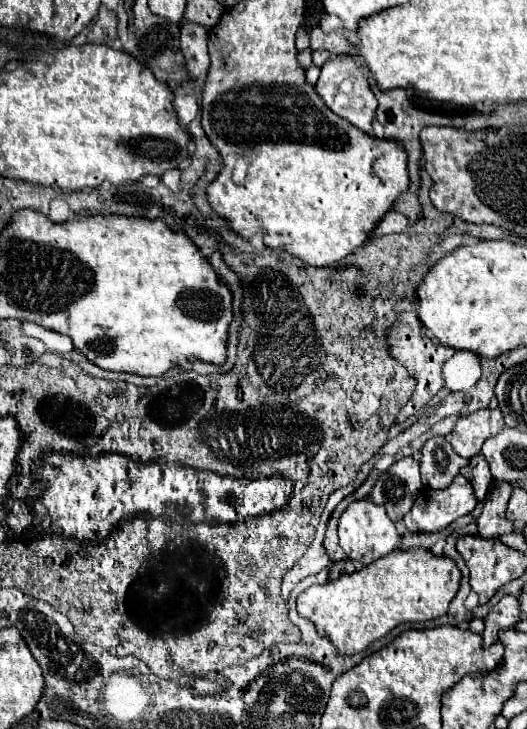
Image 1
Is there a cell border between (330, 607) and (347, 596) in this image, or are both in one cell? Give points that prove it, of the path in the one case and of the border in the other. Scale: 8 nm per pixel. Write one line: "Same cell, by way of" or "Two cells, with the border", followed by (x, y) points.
Same cell, by way of (336, 597)

